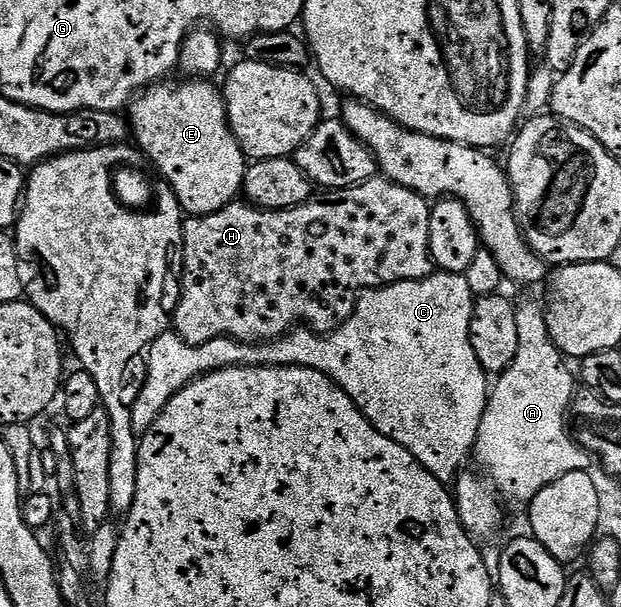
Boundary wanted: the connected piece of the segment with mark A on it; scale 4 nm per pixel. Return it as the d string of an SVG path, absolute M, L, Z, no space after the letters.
M539 301L519 303L516 306L516 319L518 356L514 356L510 368L506 368L491 387L486 412L478 428L474 462L476 458L477 464L481 466L479 469L486 475L487 481L505 499L508 497L512 502L527 504L534 500L534 496L538 496L538 492L542 492L542 488L546 488L546 484L558 480L558 476L566 476L566 472L588 470L594 459L588 451L577 444L570 429L570 407L577 393L575 390L578 382L573 371L572 374L568 371L569 363L564 354L551 339L545 318L545 307Z

